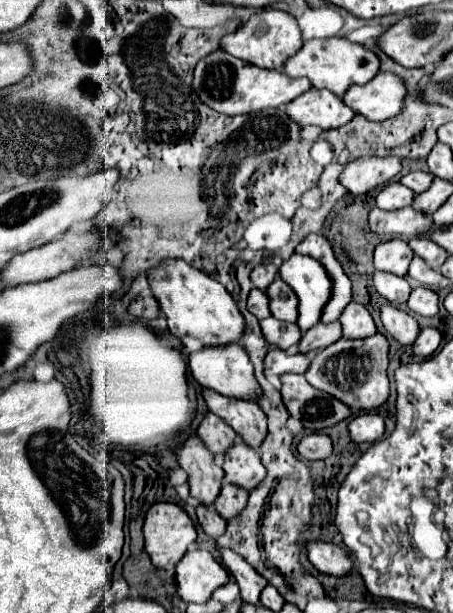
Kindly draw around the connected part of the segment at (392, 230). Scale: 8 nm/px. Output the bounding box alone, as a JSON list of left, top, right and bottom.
[369,207,433,237]

